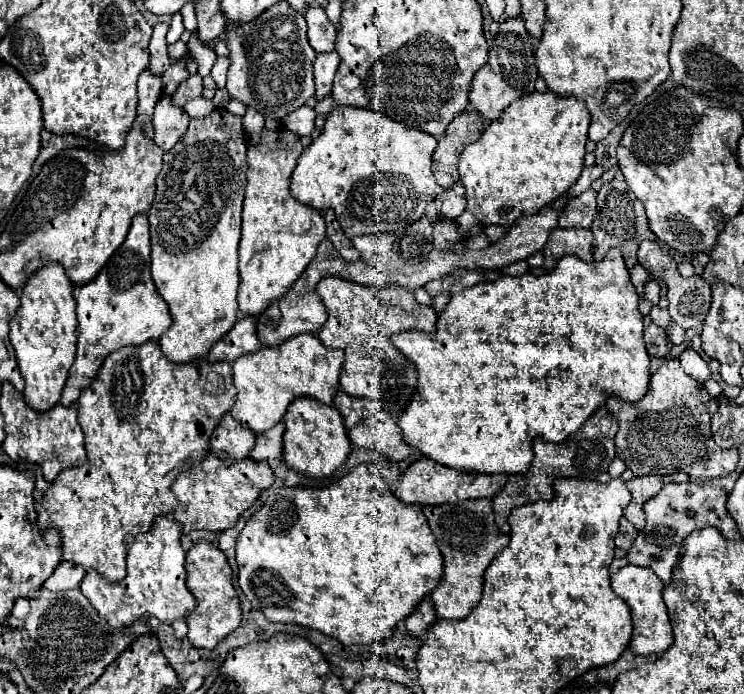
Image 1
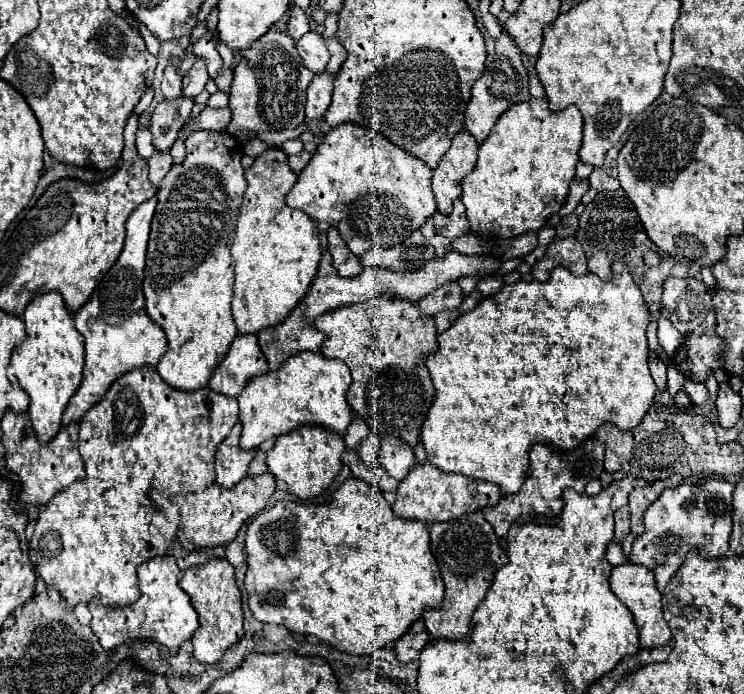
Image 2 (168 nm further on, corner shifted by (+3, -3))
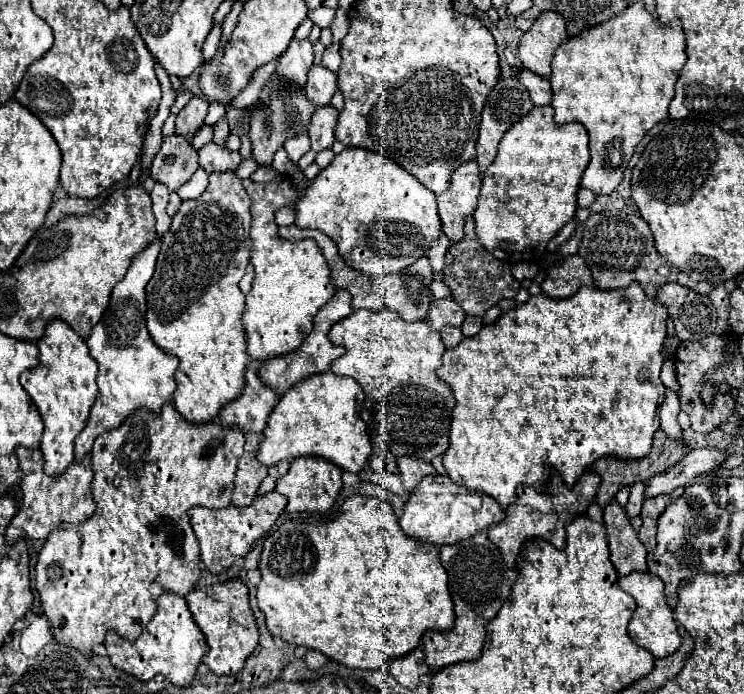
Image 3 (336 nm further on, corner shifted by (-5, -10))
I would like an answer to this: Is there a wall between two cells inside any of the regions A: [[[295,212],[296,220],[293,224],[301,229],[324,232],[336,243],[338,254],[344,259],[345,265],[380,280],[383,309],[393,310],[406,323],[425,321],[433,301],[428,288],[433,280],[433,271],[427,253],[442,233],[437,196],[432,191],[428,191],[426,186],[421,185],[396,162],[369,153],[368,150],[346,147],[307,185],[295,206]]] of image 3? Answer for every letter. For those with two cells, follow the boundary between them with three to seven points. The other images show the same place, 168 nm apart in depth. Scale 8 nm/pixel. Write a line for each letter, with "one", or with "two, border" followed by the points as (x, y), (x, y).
A: two, border (426, 257), (420, 257), (406, 268), (395, 273), (383, 275), (379, 279)

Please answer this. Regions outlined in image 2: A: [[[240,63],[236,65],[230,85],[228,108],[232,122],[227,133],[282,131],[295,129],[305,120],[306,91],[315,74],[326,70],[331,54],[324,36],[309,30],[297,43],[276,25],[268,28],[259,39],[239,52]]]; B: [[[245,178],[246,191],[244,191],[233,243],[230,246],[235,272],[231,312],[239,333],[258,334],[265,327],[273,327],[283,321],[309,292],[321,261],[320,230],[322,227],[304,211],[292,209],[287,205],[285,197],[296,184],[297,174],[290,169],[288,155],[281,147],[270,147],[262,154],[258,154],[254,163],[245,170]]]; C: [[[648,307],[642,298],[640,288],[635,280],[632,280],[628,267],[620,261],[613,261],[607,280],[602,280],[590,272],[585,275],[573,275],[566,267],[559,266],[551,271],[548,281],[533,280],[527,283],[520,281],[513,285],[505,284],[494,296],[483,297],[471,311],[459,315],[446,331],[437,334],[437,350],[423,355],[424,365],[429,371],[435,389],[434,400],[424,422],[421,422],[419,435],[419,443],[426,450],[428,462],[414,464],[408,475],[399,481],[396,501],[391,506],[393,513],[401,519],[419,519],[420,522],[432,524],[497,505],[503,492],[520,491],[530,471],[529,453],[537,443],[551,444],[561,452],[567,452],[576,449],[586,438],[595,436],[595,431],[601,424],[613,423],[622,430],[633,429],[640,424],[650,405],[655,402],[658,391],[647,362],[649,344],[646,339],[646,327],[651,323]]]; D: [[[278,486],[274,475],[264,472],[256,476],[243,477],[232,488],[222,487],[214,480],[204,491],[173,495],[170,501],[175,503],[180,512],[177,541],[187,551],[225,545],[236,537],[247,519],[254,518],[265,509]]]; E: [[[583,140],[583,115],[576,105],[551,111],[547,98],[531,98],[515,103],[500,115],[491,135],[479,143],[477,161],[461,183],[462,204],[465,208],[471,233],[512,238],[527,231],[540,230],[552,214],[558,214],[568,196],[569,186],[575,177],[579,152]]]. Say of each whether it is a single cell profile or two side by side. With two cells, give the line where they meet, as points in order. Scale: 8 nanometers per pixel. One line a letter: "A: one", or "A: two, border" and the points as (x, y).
A: two, border (296, 43), (295, 49), (303, 60), (304, 65), (315, 73)
B: one
C: two, border (428, 462), (448, 472), (487, 480), (498, 485), (503, 491)
D: one
E: one

